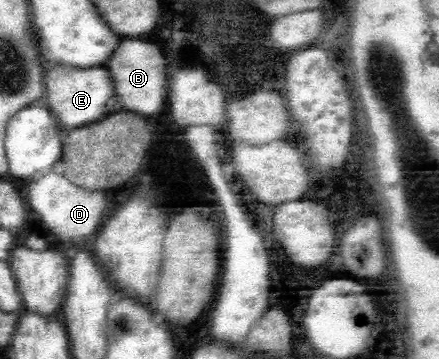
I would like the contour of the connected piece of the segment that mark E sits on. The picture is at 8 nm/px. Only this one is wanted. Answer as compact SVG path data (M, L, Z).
M55 67L47 71L44 77L44 95L47 108L50 110L59 126L69 129L83 127L87 123L103 119L107 111L107 101L114 97L113 78L103 67L91 69L75 69L75 67Z

